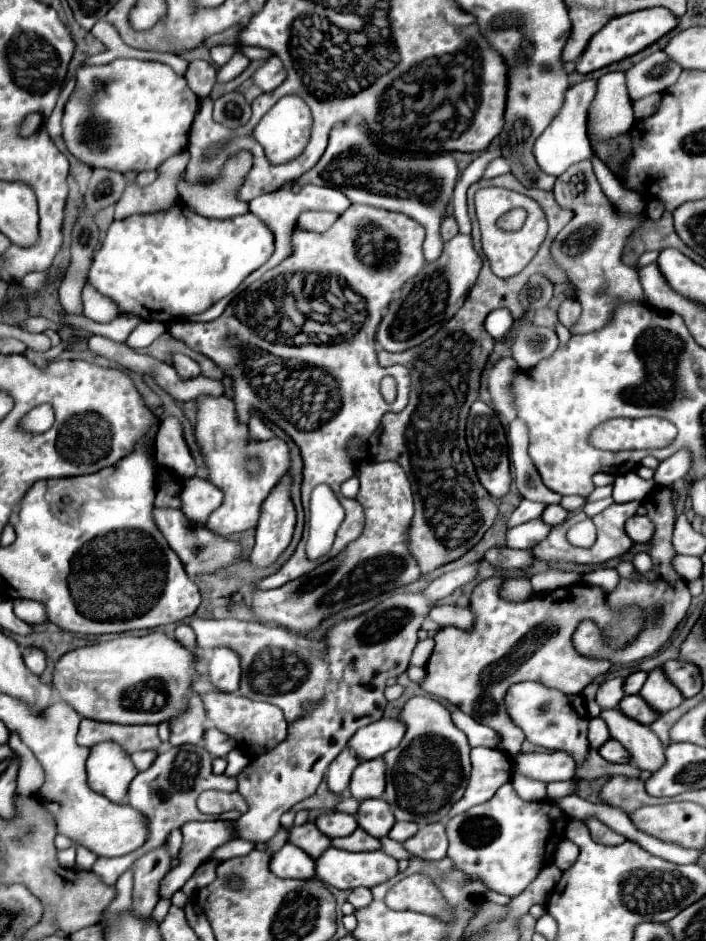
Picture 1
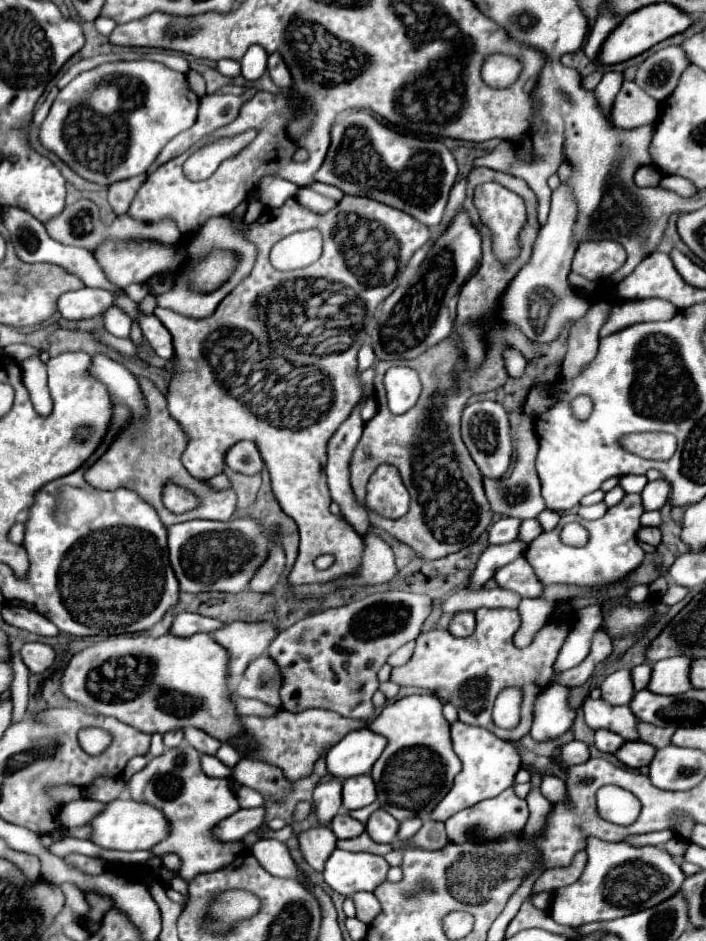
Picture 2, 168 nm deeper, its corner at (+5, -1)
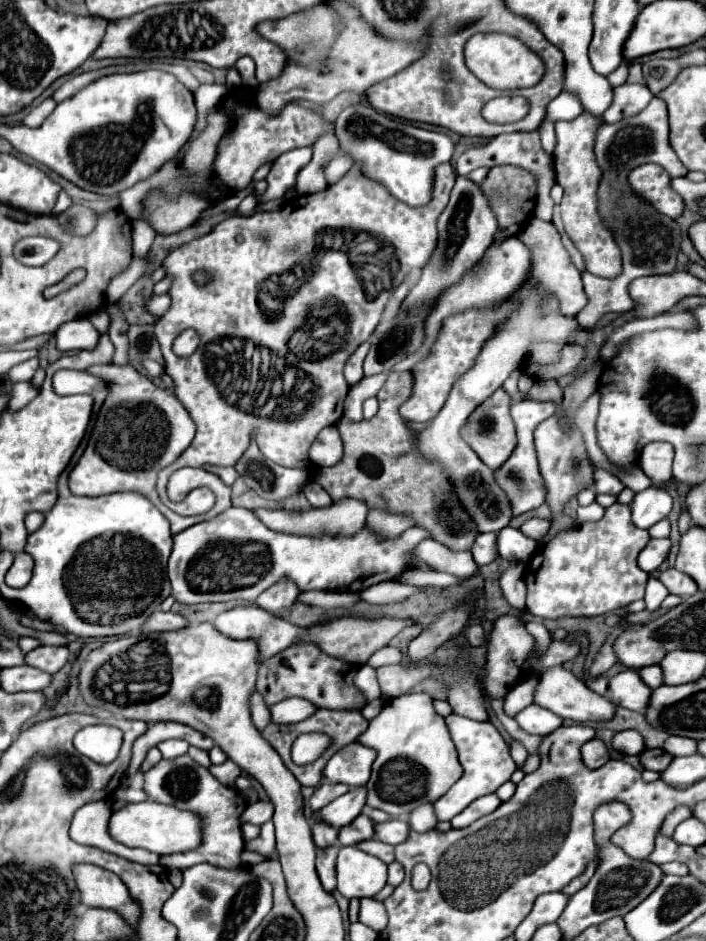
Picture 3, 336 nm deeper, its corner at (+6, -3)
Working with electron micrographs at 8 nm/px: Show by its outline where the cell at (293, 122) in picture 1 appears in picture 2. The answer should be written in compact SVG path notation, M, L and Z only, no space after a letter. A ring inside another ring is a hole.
M255 130L246 131L242 135L234 135L234 137L224 137L218 141L212 141L204 147L200 147L196 153L192 153L186 163L184 163L184 175L190 181L202 181L208 179L214 169L218 169L218 165L236 155L240 149L244 149L258 135Z

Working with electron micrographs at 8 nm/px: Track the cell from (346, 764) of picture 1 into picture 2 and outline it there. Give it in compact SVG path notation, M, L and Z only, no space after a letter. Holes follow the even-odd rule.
M332 777L332 781L320 783L314 789L314 813L324 825L328 825L342 807L342 785L342 777Z

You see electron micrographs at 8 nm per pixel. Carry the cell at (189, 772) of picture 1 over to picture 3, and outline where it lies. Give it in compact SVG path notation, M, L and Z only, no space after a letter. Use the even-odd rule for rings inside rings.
M181 755L177 759L161 759L151 771L147 771L145 775L145 791L149 793L149 797L157 803L165 803L165 805L175 805L179 809L187 809L187 811L195 811L199 815L205 817L205 837L201 847L187 851L187 853L175 853L175 855L165 855L161 857L161 865L167 869L187 869L191 865L197 863L211 863L217 867L237 867L241 865L241 851L243 851L243 833L241 833L241 813L245 811L245 807L249 805L243 795L239 795L237 789L227 787L223 783L219 783L209 769L201 767L199 763L195 763L189 755Z

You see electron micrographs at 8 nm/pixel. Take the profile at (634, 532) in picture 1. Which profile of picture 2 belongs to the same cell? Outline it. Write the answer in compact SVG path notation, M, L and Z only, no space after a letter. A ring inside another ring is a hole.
M640 527L640 531L636 533L636 539L638 541L644 541L648 545L654 545L658 547L660 545L660 529L658 527Z

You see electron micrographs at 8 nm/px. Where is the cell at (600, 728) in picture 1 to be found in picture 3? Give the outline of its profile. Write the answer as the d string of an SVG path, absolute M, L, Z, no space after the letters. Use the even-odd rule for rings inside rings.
M629 729L629 731L619 731L611 745L621 751L623 755L639 755L645 751L645 741L643 741L643 735L635 729Z

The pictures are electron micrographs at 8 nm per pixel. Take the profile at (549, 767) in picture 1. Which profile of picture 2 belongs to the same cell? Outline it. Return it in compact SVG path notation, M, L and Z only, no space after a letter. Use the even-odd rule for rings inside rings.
M570 741L568 745L562 747L562 753L560 753L560 759L564 765L578 765L578 763L584 763L588 757L590 757L588 745L582 741Z

